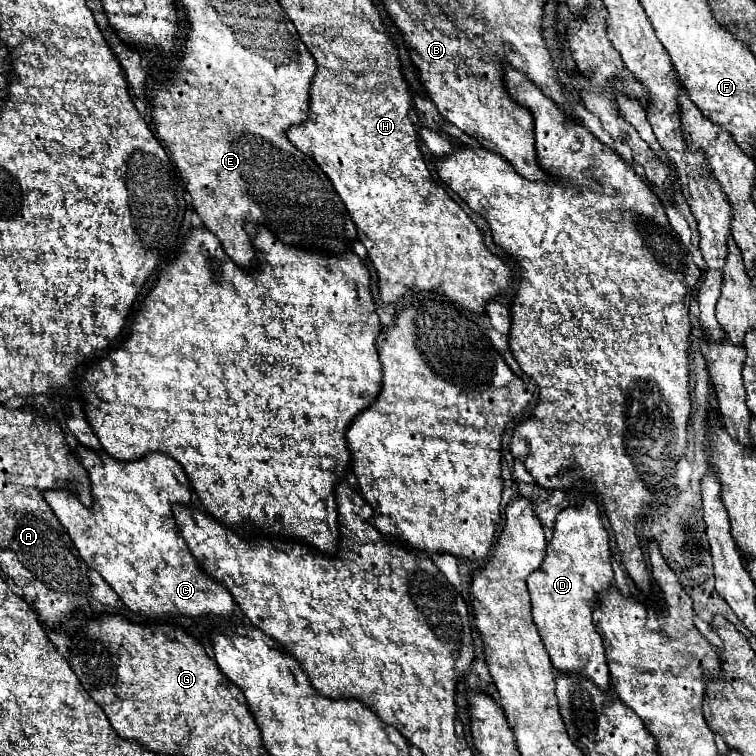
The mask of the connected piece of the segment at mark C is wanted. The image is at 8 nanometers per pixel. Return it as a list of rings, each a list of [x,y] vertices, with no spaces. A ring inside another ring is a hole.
[[[77,444],[75,450],[79,454],[83,468],[89,472],[91,478],[91,496],[93,496],[91,508],[85,508],[81,500],[71,490],[65,488],[47,490],[43,492],[43,498],[51,506],[63,528],[69,532],[81,558],[103,576],[103,580],[117,592],[121,602],[133,612],[139,612],[149,618],[177,616],[177,614],[191,618],[205,614],[231,616],[235,608],[231,594],[223,584],[217,584],[201,570],[199,562],[191,556],[187,542],[183,540],[171,512],[171,504],[191,502],[191,484],[181,464],[163,452],[149,452],[141,460],[123,462],[111,458],[105,450],[91,450],[85,448],[83,444]]]

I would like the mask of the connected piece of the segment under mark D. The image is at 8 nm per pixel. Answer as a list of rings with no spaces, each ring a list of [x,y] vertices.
[[[587,496],[581,506],[567,506],[557,514],[553,540],[547,544],[547,556],[539,570],[531,572],[527,578],[533,624],[539,630],[553,666],[565,674],[573,672],[587,676],[605,692],[611,690],[609,668],[601,636],[591,620],[591,608],[595,606],[597,594],[613,584],[609,558],[611,552],[607,532],[601,524],[595,500]]]

